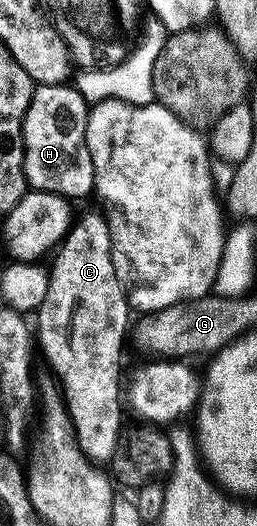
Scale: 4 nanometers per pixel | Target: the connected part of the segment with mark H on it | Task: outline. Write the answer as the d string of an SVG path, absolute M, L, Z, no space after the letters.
M46 83L33 90L32 100L24 114L24 177L31 190L63 195L69 201L80 199L83 195L93 194L96 178L92 168L90 149L86 145L89 110L88 100L81 97L75 86Z

